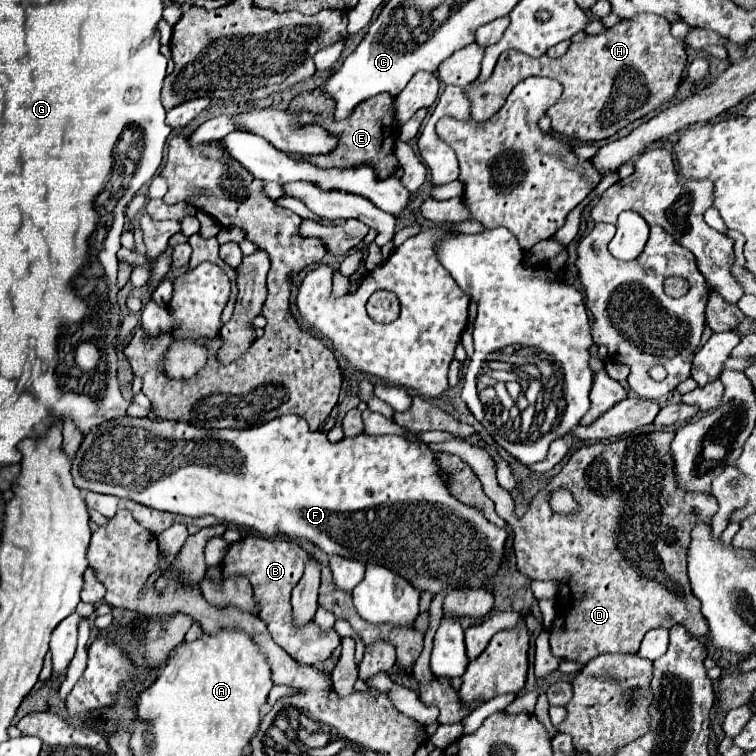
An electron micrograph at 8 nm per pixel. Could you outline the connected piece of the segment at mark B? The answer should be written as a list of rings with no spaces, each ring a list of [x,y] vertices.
[[[247,537],[233,545],[229,545],[227,555],[223,559],[223,573],[225,575],[245,575],[253,583],[255,599],[261,607],[259,617],[265,621],[273,641],[283,647],[297,663],[315,665],[319,661],[329,659],[331,651],[339,645],[337,633],[319,633],[319,629],[311,623],[305,629],[297,629],[291,621],[291,591],[299,583],[305,571],[305,563],[313,557],[301,549],[299,543],[283,537]]]

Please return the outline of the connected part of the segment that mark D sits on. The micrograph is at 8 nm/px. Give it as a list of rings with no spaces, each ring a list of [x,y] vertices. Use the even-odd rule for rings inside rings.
[[[665,429],[629,435],[615,443],[595,443],[581,447],[577,453],[573,453],[561,473],[549,481],[547,489],[533,497],[529,511],[522,517],[515,516],[514,500],[507,490],[499,486],[496,467],[485,449],[473,447],[459,439],[429,445],[433,451],[455,453],[471,465],[483,485],[484,493],[494,502],[496,513],[511,525],[515,533],[513,549],[517,557],[517,569],[531,579],[551,579],[559,583],[561,593],[557,595],[557,619],[551,629],[551,653],[555,657],[583,665],[601,653],[637,653],[637,647],[647,631],[657,627],[671,629],[675,623],[689,629],[689,633],[695,637],[707,635],[707,623],[687,579],[687,551],[693,527],[697,523],[711,523],[719,503],[715,497],[677,489],[673,479],[673,461],[669,455],[673,435],[673,431]],[[557,487],[571,489],[575,499],[581,503],[581,511],[577,515],[563,517],[551,511],[547,495]]]

